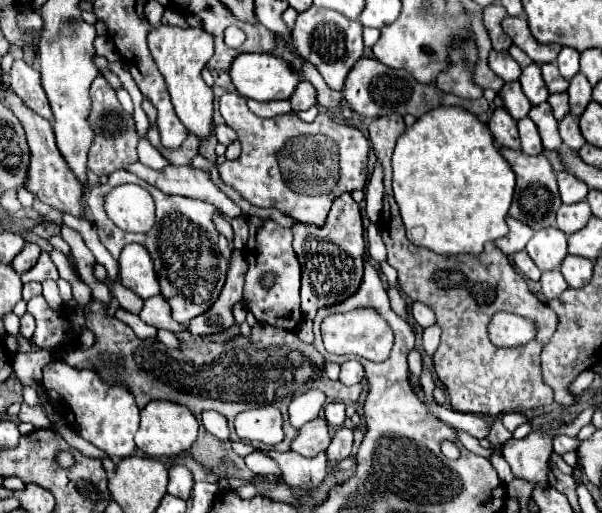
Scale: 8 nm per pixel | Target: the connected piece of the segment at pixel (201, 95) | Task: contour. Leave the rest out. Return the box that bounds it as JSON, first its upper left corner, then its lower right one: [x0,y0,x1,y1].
[148,24,214,142]

